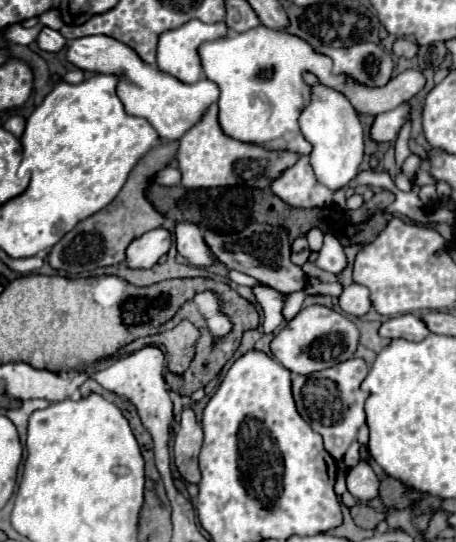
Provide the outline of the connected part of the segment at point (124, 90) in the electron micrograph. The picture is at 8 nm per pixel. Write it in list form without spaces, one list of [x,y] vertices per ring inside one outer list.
[[[90,35],[68,41],[66,59],[88,73],[118,73],[118,97],[124,103],[126,113],[144,117],[156,133],[168,141],[180,139],[194,123],[198,123],[208,105],[218,101],[218,87],[212,81],[200,79],[198,83],[186,85],[176,77],[162,73],[158,67],[146,65],[134,49],[106,35]]]

